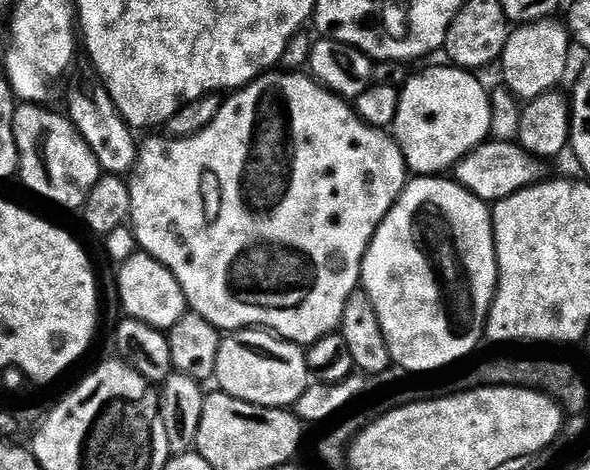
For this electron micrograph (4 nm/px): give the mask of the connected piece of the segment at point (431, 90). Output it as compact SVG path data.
M445 65L430 66L423 74L412 75L398 96L392 137L406 157L407 167L418 176L449 171L492 134L490 94L482 87L481 77L461 66Z

